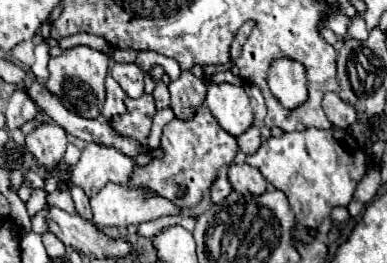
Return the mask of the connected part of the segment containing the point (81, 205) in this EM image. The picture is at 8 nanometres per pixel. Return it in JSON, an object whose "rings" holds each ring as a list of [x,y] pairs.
{"rings":[[[72,185],[70,187],[70,193],[72,193],[72,199],[76,203],[76,211],[78,215],[82,215],[84,219],[90,219],[90,205],[88,205],[88,197],[86,193],[82,193],[82,189],[78,189],[78,185]]]}

